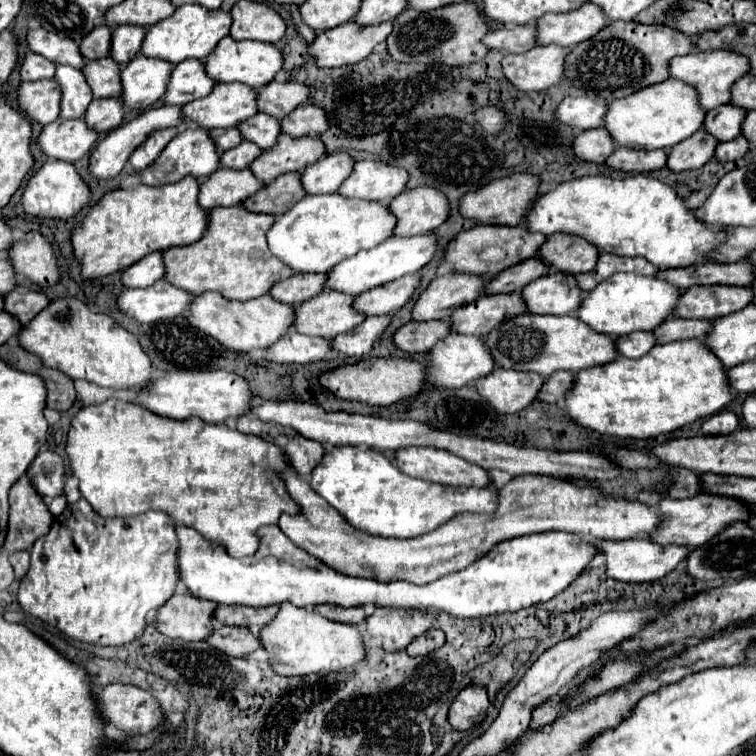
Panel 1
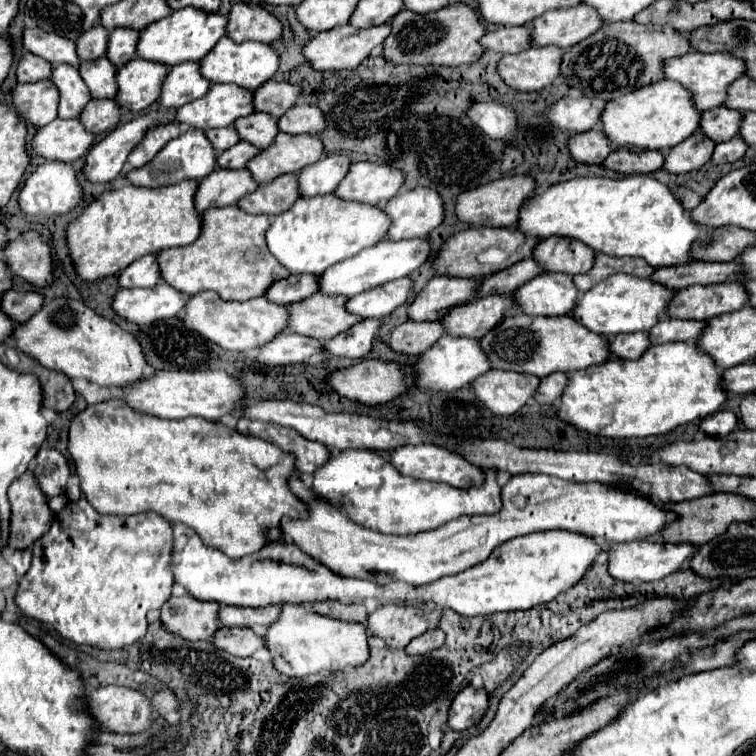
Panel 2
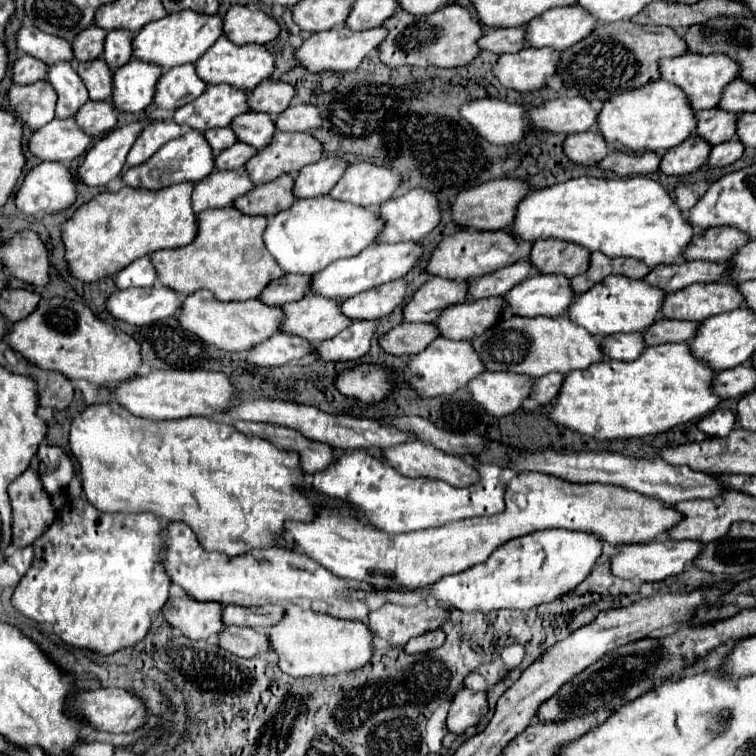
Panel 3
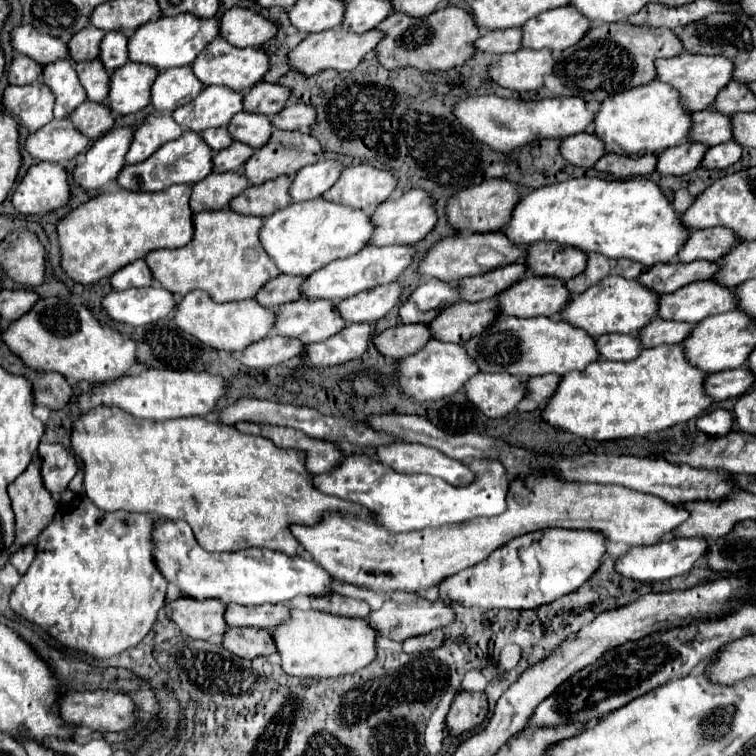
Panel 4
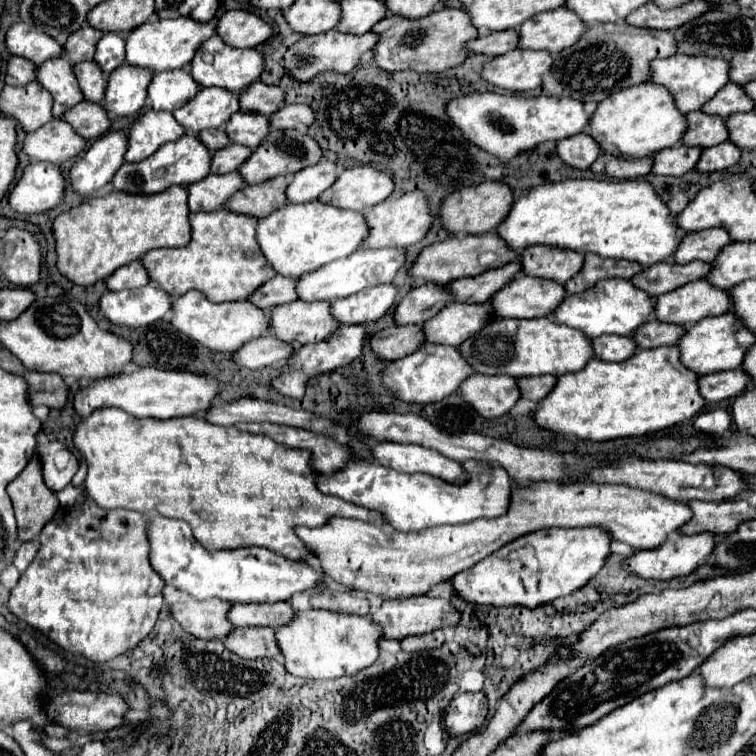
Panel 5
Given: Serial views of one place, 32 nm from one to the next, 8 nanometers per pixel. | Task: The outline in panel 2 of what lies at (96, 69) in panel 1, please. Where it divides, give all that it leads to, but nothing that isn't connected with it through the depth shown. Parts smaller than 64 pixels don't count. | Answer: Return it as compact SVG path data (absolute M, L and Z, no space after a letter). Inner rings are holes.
M104 58L98 60L90 60L90 62L82 62L78 68L82 80L86 82L90 96L94 100L102 100L102 98L112 98L116 92L116 84L114 84L114 76L116 76L116 68L106 62Z

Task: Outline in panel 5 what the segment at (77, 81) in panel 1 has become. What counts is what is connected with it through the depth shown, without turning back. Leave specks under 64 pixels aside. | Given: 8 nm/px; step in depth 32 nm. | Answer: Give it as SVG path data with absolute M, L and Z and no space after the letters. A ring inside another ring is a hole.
M56 56L38 64L34 68L34 74L36 80L52 94L52 114L56 118L82 100L82 94L78 94L78 82L74 80L74 72L66 56Z

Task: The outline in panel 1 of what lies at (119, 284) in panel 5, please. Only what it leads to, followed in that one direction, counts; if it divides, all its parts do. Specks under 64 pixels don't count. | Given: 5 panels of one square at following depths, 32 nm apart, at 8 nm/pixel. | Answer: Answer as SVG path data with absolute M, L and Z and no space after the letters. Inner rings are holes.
M152 252L122 272L122 284L126 288L148 288L162 276L162 252Z

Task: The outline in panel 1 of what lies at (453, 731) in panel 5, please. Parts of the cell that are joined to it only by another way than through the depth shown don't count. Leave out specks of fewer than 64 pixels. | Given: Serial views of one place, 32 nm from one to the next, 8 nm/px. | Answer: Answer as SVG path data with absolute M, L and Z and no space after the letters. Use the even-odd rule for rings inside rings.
M466 686L464 690L458 692L454 698L450 712L448 712L448 722L454 730L470 730L472 726L480 724L488 712L488 694L484 686Z

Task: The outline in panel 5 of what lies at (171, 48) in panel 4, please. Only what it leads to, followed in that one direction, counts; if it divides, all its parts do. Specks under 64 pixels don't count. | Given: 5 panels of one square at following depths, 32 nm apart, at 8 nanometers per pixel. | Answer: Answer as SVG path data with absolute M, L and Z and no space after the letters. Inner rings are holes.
M190 18L180 20L148 20L142 26L134 28L126 38L126 64L140 66L150 72L176 70L186 66L198 46L214 34L216 24L194 24Z

